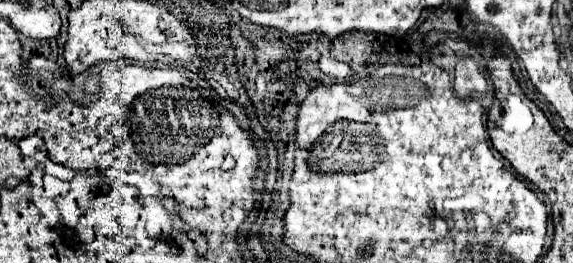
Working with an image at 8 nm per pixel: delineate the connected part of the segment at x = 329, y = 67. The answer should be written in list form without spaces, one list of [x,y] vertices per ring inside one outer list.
[[[320,56],[320,58],[316,60],[316,64],[318,64],[318,70],[322,70],[326,76],[336,78],[336,80],[340,80],[340,82],[352,76],[350,66],[348,66],[348,64],[344,64],[344,62],[338,62],[338,60],[334,60],[334,58]]]

